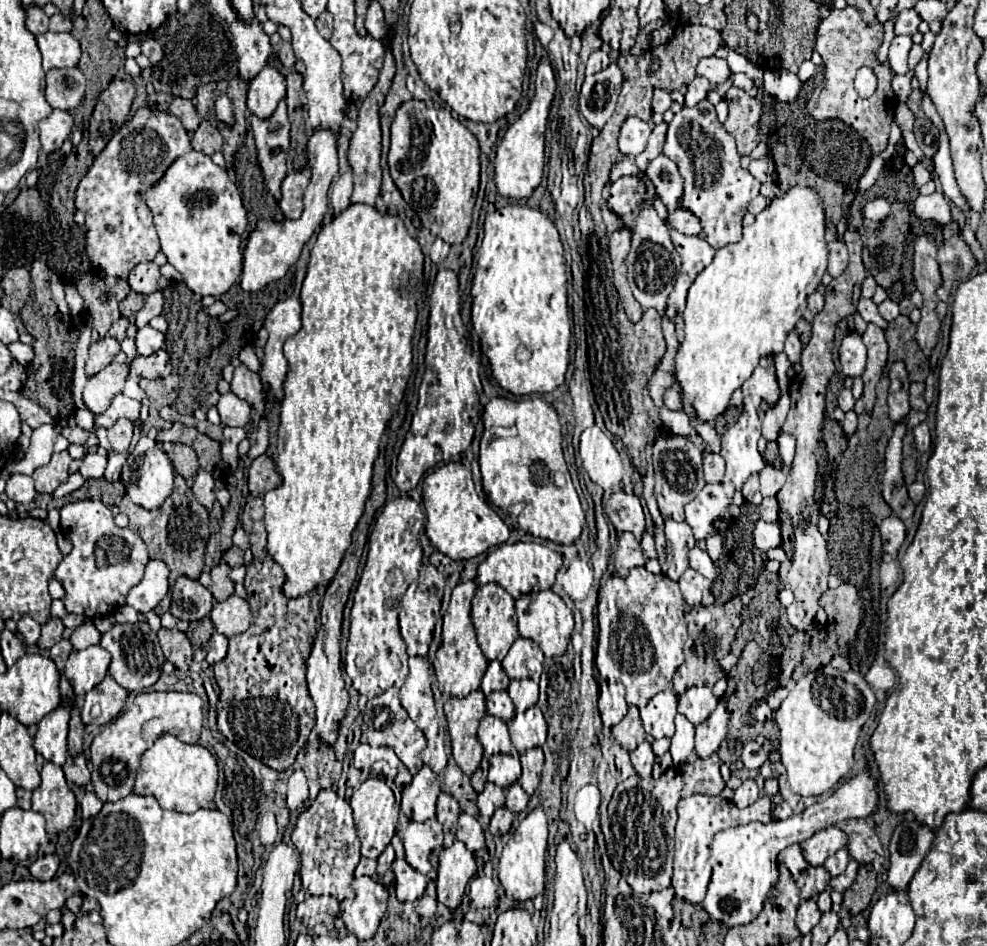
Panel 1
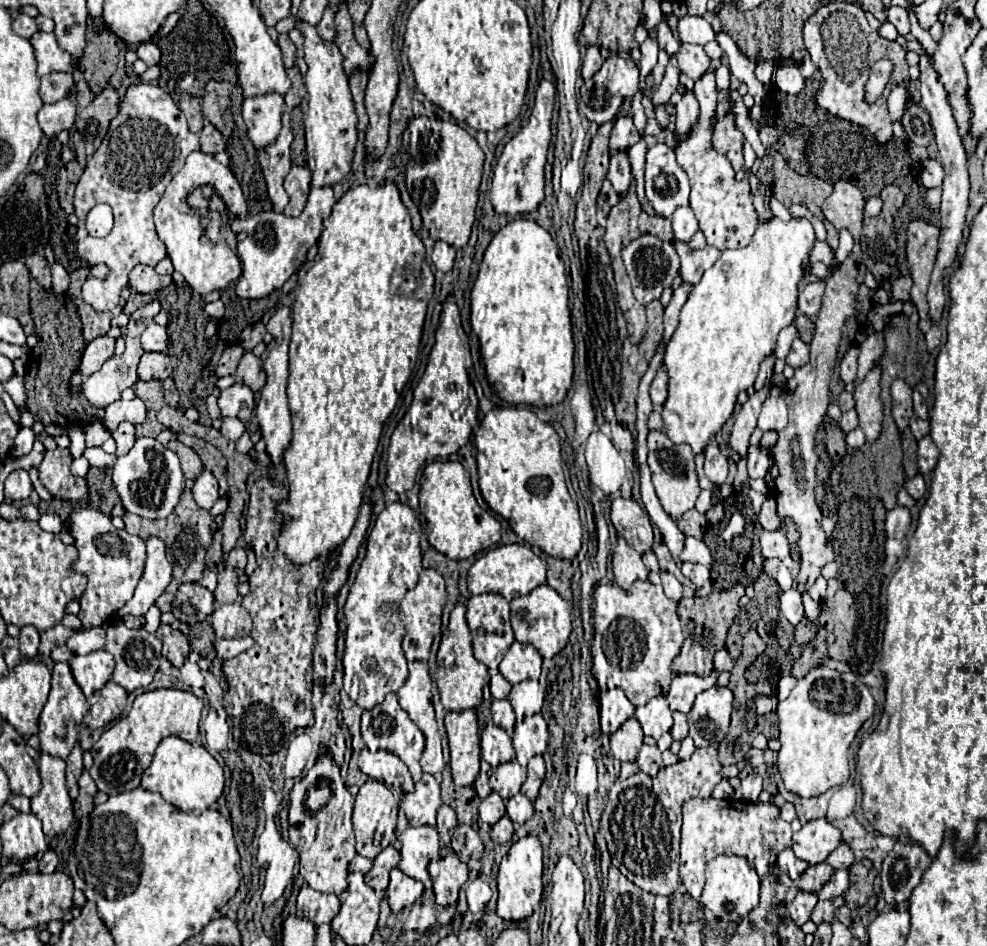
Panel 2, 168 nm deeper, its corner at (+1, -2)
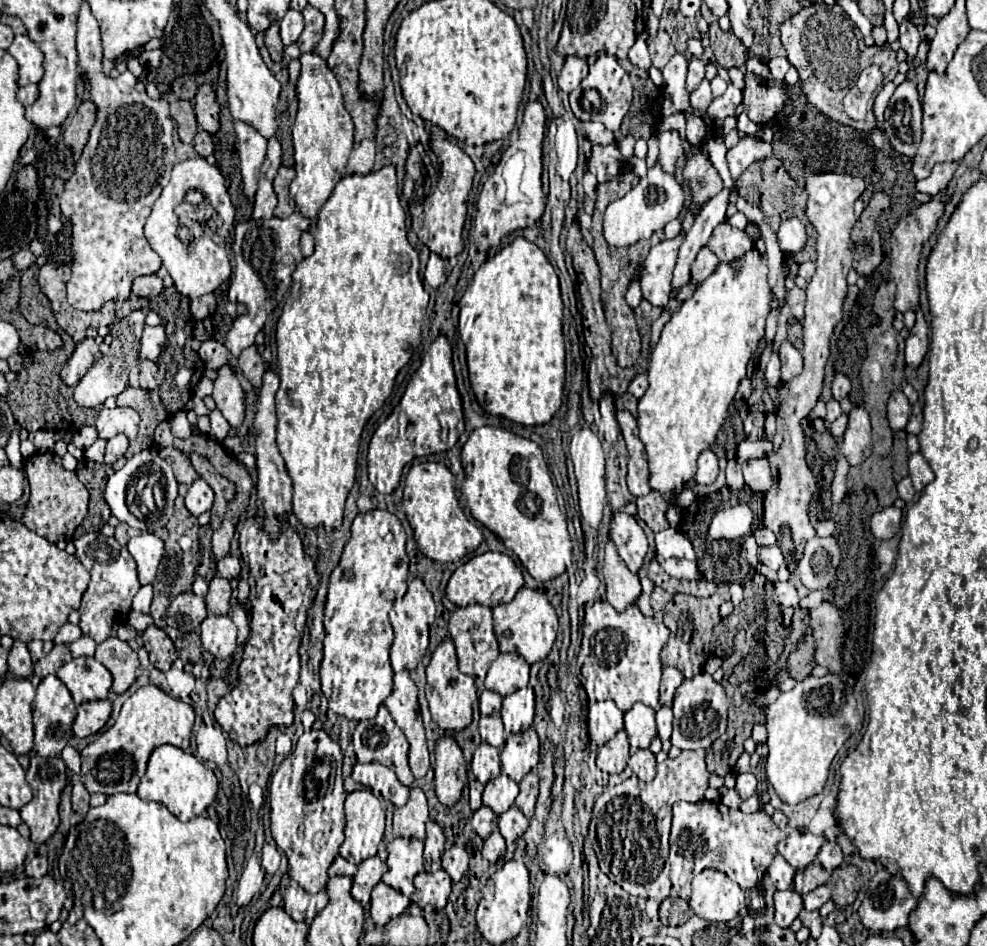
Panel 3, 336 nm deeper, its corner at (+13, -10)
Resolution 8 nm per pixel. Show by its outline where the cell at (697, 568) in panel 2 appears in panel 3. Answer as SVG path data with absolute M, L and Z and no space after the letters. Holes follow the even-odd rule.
M669 558L669 560L663 560L663 570L673 576L673 578L687 578L687 580L697 580L701 578L699 570L697 570L697 564L693 560L685 560L685 558Z

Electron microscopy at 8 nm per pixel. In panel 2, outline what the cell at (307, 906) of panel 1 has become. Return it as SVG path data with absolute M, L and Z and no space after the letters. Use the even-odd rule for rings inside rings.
M303 886L298 893L296 907L297 916L309 918L318 927L331 923L340 910L340 901L335 894L323 894Z

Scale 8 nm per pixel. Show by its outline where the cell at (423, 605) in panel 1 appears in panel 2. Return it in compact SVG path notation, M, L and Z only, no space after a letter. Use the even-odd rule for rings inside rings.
M433 568L423 570L419 576L419 582L413 590L409 590L401 602L401 620L405 626L405 636L403 636L403 652L407 660L427 660L430 654L434 637L441 634L441 614L447 599L445 592L445 581L441 574L437 574Z

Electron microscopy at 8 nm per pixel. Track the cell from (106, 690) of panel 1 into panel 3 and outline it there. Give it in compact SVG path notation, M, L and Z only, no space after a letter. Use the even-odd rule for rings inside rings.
M93 700L77 706L77 718L73 722L73 734L87 738L97 734L111 716L111 700Z

